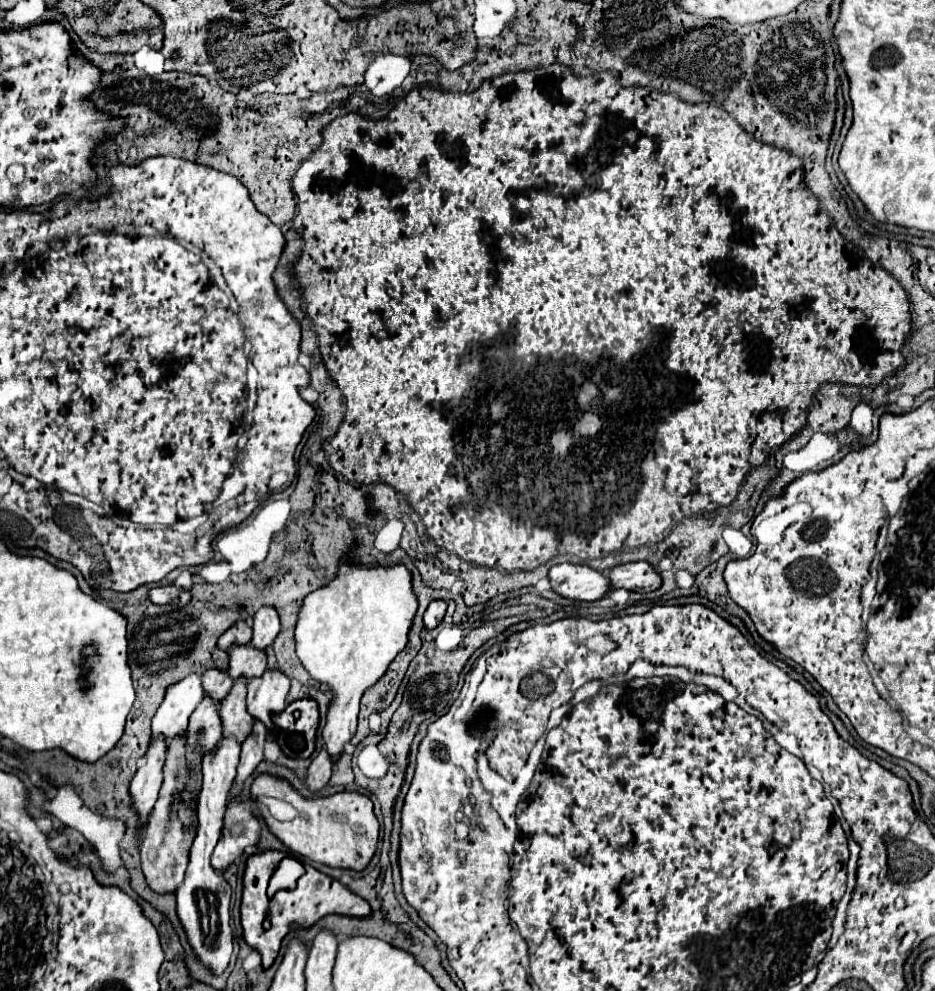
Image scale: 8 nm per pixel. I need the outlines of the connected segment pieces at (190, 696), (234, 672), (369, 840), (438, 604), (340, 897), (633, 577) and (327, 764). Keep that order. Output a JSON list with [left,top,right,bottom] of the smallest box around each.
[[152,675,202,743],[228,645,266,681],[252,775,380,871],[424,601,446,629],[242,851,370,969],[608,561,662,593],[306,751,332,791]]

